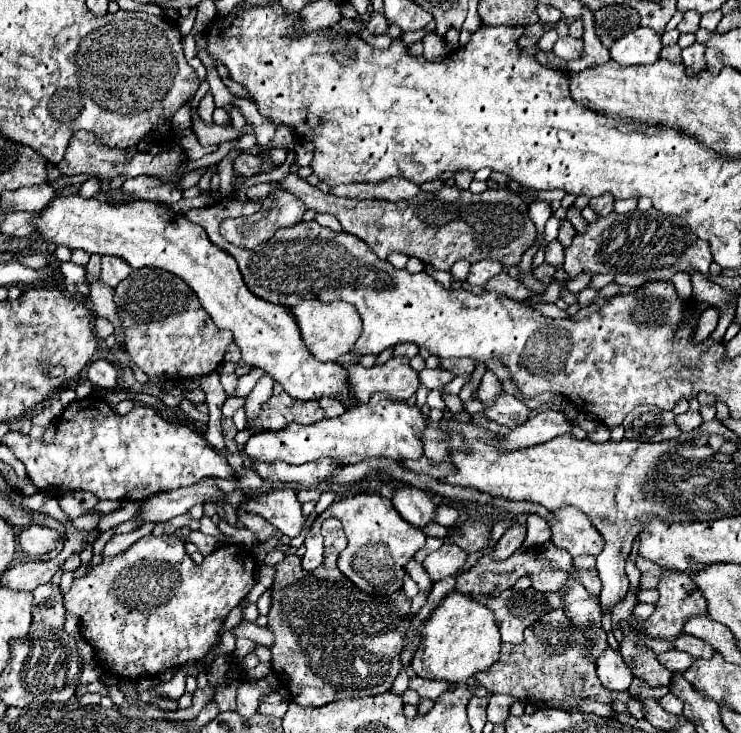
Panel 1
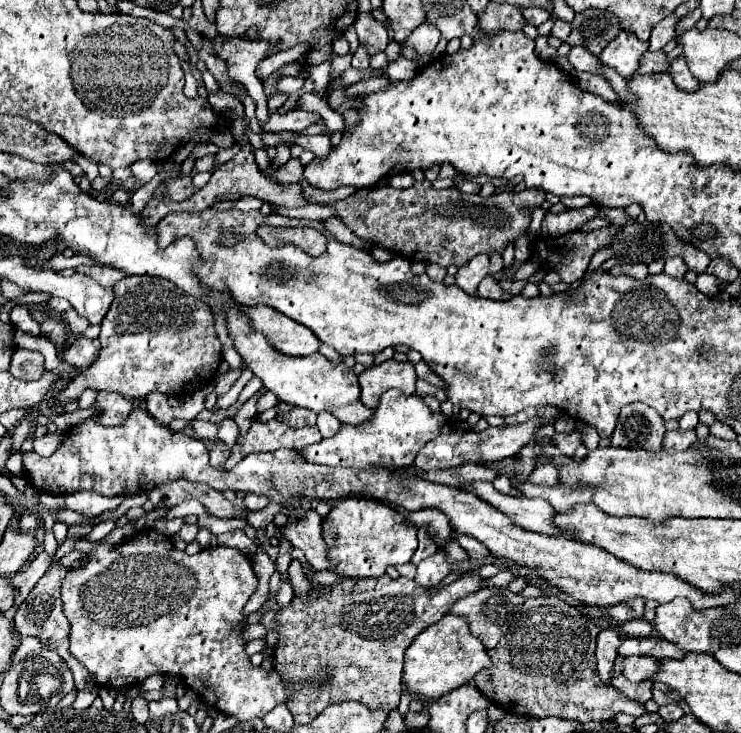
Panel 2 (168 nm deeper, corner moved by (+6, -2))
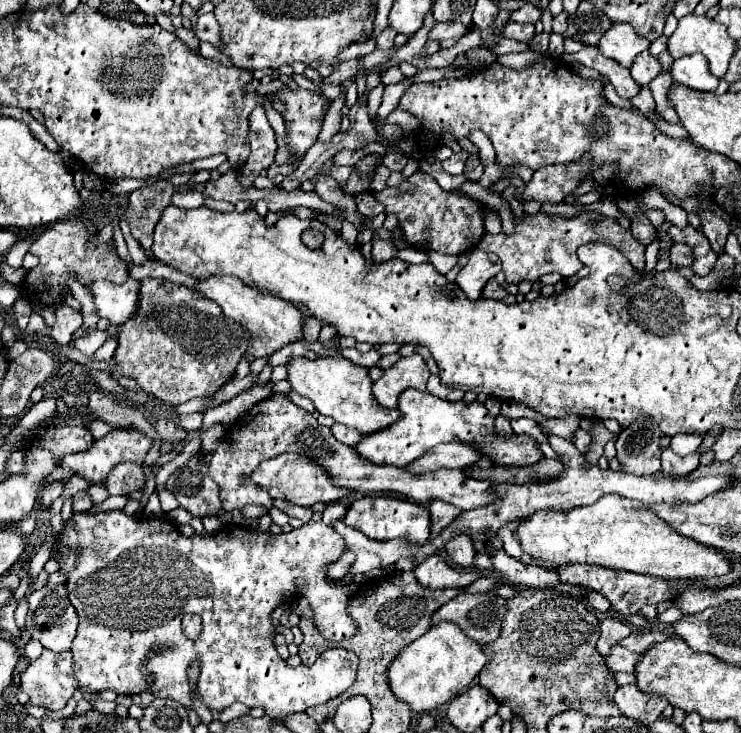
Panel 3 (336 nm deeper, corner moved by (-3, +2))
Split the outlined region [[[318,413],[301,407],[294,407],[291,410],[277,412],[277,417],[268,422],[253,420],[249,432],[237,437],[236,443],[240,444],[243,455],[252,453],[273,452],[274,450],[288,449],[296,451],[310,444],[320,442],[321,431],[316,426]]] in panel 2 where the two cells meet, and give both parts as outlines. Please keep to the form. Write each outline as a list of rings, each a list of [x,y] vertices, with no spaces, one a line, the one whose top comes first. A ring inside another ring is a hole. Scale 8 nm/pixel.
[[[294,407],[291,410],[277,412],[277,418],[282,419],[282,422],[285,422],[293,428],[316,425],[317,415],[318,413],[301,407]]]
[[[276,417],[268,422],[253,420],[249,432],[237,437],[236,443],[241,445],[243,455],[249,455],[280,449],[296,451],[320,442],[322,438],[316,425],[293,428]]]

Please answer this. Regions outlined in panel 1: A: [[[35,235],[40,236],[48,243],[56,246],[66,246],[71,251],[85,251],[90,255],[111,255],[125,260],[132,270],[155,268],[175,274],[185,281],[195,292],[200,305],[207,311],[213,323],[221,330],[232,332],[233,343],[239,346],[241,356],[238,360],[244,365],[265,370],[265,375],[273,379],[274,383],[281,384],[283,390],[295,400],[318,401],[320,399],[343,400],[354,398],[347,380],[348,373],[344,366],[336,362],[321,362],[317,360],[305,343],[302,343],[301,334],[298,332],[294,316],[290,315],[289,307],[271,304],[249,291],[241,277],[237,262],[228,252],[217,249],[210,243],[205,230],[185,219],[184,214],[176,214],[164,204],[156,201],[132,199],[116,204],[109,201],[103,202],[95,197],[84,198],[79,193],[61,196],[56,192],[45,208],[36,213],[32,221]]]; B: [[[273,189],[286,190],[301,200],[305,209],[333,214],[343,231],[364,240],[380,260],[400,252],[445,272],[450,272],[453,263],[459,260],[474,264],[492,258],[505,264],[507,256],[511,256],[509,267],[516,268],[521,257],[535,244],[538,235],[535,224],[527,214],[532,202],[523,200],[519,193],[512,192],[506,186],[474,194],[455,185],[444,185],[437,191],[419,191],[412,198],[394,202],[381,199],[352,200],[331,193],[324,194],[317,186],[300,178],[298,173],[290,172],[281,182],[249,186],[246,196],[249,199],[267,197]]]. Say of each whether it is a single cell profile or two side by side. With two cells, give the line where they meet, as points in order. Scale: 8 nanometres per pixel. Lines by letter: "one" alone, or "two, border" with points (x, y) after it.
A: one
B: one

